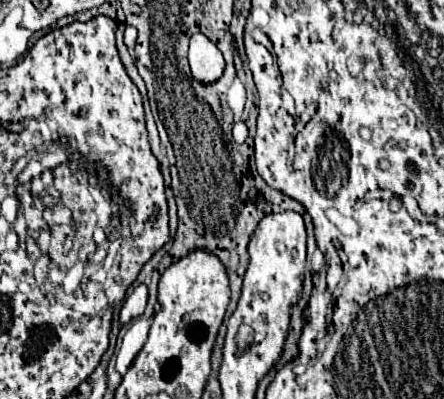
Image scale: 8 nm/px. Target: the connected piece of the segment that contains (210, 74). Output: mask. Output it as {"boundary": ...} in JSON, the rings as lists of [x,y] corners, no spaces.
{"boundary":[[[200,32],[192,34],[190,38],[188,60],[190,60],[192,74],[198,82],[204,82],[204,84],[216,82],[224,72],[222,52]]]}

